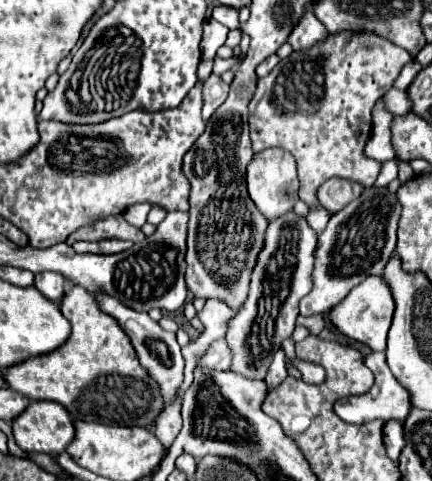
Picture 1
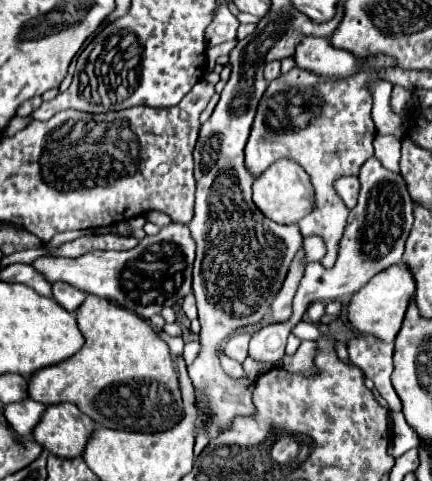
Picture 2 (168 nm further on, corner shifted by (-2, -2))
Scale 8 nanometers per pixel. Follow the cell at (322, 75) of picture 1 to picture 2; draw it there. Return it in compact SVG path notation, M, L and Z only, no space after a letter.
M372 54L372 56L360 60L360 68L356 74L352 74L348 78L340 78L340 80L322 80L320 76L312 74L310 70L298 68L298 66L286 74L280 74L276 80L270 82L270 86L266 88L266 92L258 104L258 112L256 112L256 118L252 124L252 132L250 132L246 150L244 150L246 152L246 164L254 176L264 172L274 160L284 158L284 156L296 160L308 172L310 182L314 186L314 194L316 194L314 196L314 208L308 216L304 216L298 222L298 226L300 226L300 232L304 236L318 234L326 240L328 252L322 258L324 266L332 266L336 260L336 244L340 240L340 234L344 232L344 224L346 224L346 216L348 216L348 208L336 196L332 184L340 176L358 176L362 164L374 156L372 140L376 136L376 126L374 126L372 116L370 116L370 110L372 110L370 84L380 80L378 72L382 68L396 68L396 60L388 54Z

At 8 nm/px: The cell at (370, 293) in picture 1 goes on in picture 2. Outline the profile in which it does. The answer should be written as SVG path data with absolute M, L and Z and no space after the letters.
M396 264L384 272L378 272L364 288L360 288L360 292L356 292L352 296L352 300L346 306L346 312L348 312L346 316L360 334L370 334L370 336L376 336L378 340L390 344L390 342L394 342L394 338L402 326L404 312L406 312L412 296L414 296L412 274L408 272L408 268L404 268L404 264Z

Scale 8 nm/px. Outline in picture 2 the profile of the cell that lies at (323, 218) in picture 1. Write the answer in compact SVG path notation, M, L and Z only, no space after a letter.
M306 236L304 238L304 250L306 250L306 260L322 260L322 256L326 254L326 244L320 236Z

